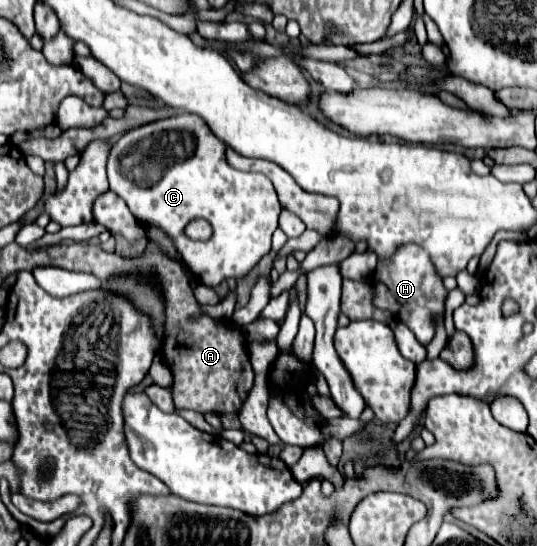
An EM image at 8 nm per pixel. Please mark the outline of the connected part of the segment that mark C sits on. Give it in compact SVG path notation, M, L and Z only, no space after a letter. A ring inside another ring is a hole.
M175 114L125 132L111 146L107 158L107 178L109 190L127 202L131 214L143 226L155 224L175 240L175 246L191 268L193 276L205 286L213 288L225 278L245 276L271 250L271 234L279 227L281 212L281 204L271 180L257 172L241 172L231 168L225 160L225 144L209 132L207 124L203 124L199 116ZM193 218L205 218L213 226L211 240L193 242L183 236L183 228Z

